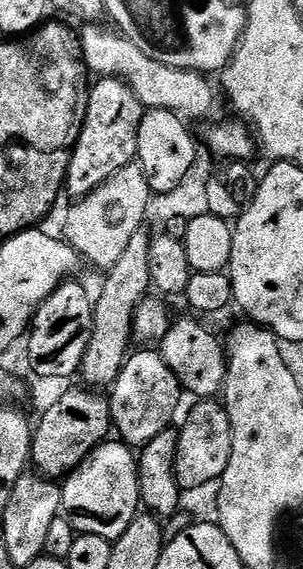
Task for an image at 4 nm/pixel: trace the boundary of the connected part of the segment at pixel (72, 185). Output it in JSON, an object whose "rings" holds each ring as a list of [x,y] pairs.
{"rings":[[[102,78],[92,83],[87,104],[87,116],[79,132],[77,142],[71,147],[69,171],[65,177],[65,190],[70,199],[86,198],[99,188],[115,172],[137,162],[139,148],[139,124],[146,107],[120,78]]]}

